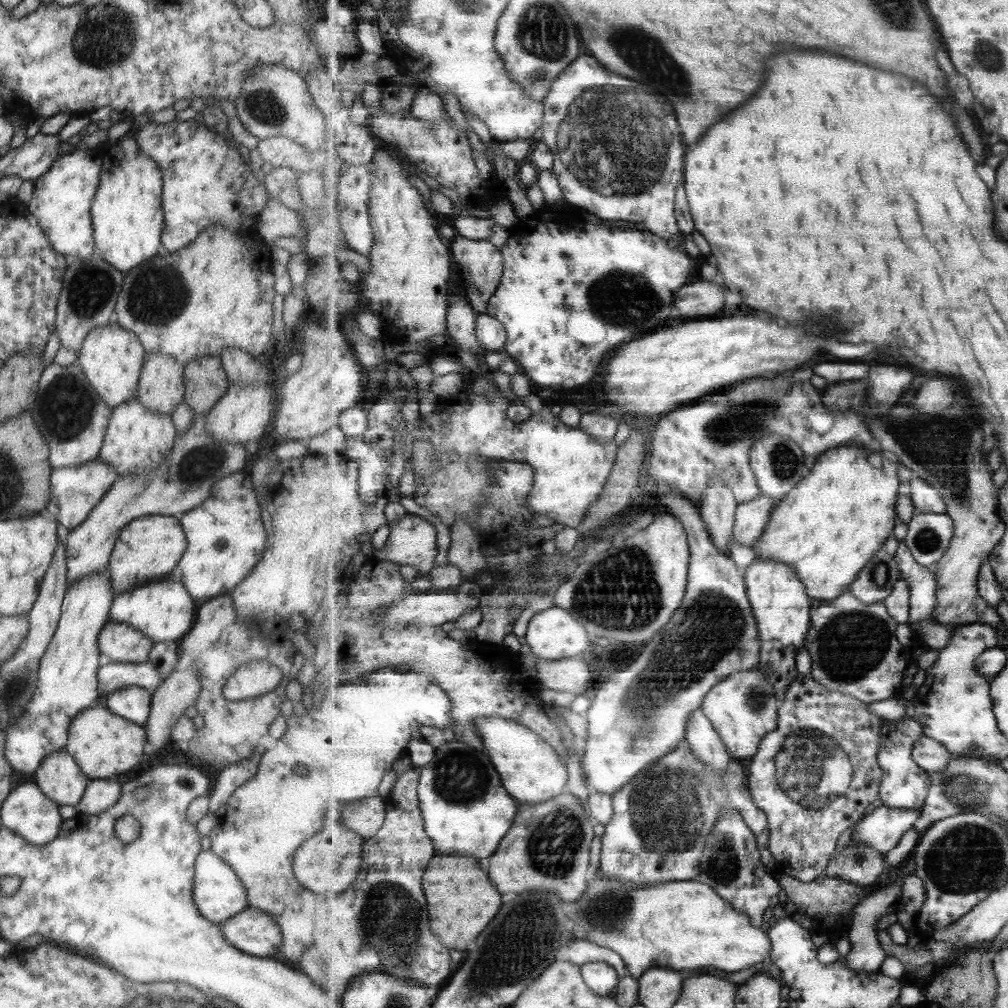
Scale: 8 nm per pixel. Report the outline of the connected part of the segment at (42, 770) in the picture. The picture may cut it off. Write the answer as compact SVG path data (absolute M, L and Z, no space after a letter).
M64 749L44 756L39 768L31 774L39 791L58 806L75 807L89 782Z

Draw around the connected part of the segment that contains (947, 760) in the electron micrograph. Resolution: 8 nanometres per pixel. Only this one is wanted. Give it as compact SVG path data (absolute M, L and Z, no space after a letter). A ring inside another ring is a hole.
M925 734L915 743L913 749L915 762L929 775L947 771L947 767L955 757L944 744Z

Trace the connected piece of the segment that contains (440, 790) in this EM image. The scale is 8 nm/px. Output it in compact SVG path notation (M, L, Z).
M449 742L435 749L433 759L422 768L418 796L425 819L426 832L435 844L437 854L461 854L487 858L497 852L503 838L510 833L518 815L519 804L507 792L499 771L485 748L471 748L463 742Z

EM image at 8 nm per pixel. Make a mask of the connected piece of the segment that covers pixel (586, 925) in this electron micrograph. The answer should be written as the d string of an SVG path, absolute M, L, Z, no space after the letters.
M600 862L598 871L589 883L587 894L575 902L575 910L569 914L573 922L573 940L588 940L614 950L625 961L630 974L638 981L643 972L651 968L671 969L680 973L683 973L685 968L705 968L705 971L717 968L725 972L739 972L757 962L763 962L767 956L770 958L770 935L755 926L749 916L737 911L718 891L699 880L619 888L615 898L615 884L604 875Z

